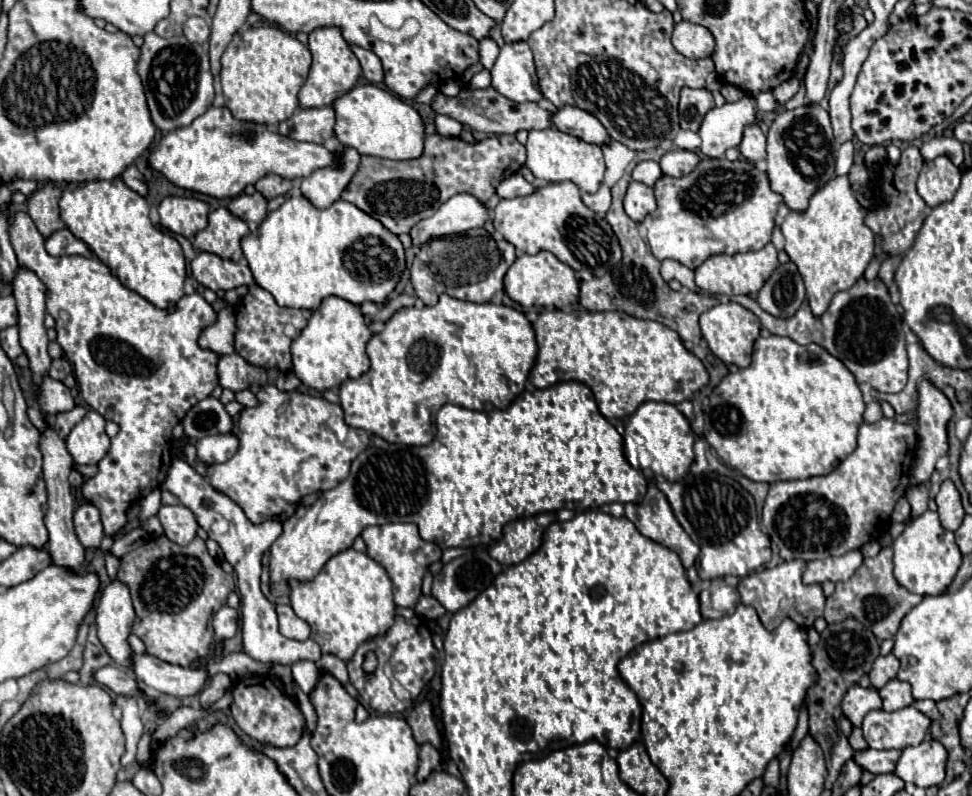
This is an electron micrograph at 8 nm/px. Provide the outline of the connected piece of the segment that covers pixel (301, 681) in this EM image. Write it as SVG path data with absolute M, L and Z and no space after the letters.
M295 662L295 664L291 666L291 670L293 670L293 680L297 682L297 686L299 686L305 694L309 694L309 692L315 688L317 678L319 678L317 666L315 666L313 662Z

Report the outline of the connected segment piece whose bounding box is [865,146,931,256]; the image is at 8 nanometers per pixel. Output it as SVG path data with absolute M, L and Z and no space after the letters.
M911 146L911 148L903 150L897 166L887 164L879 172L879 184L883 184L881 198L885 198L885 200L883 200L883 204L869 210L865 222L875 234L883 236L883 252L887 252L889 256L905 254L911 248L917 232L923 226L923 220L931 212L931 208L925 204L925 200L915 190L915 182L917 182L917 176L921 172L921 166L923 166L923 158L919 154L919 148Z

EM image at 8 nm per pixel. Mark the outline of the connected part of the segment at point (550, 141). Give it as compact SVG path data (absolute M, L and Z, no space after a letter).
M545 128L545 130L531 130L525 146L527 146L525 166L533 172L533 176L537 180L543 180L543 182L571 180L583 192L597 192L599 190L599 184L605 174L605 162L603 162L601 148L597 144L589 144L589 142L575 138L571 134L565 134L557 128Z

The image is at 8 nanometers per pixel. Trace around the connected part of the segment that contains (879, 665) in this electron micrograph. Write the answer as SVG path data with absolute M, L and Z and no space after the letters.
M887 654L887 656L879 656L869 672L869 678L871 678L871 684L879 690L883 688L889 680L893 680L897 676L897 670L899 670L899 660L893 656L893 654Z

